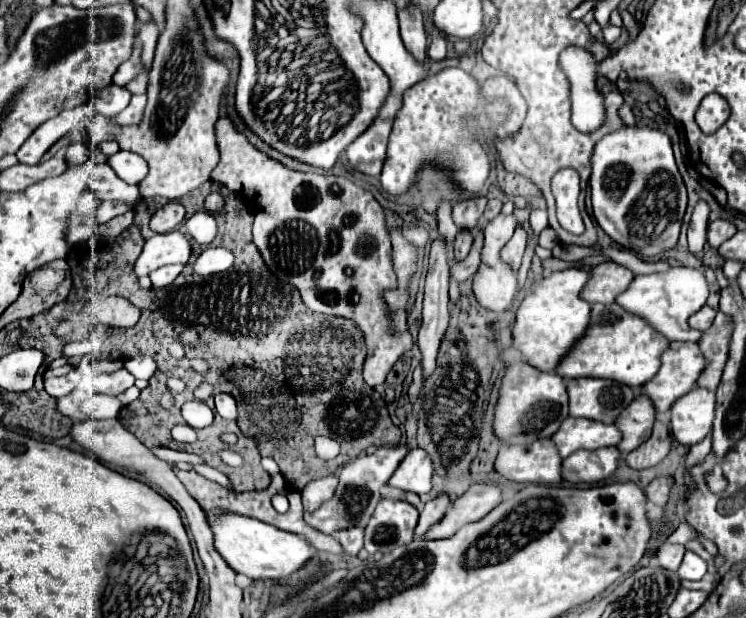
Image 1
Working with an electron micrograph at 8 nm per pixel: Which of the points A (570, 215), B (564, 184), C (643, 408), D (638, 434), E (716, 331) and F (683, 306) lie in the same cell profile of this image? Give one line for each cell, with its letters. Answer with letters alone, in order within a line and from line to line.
A B
C D
E
F

